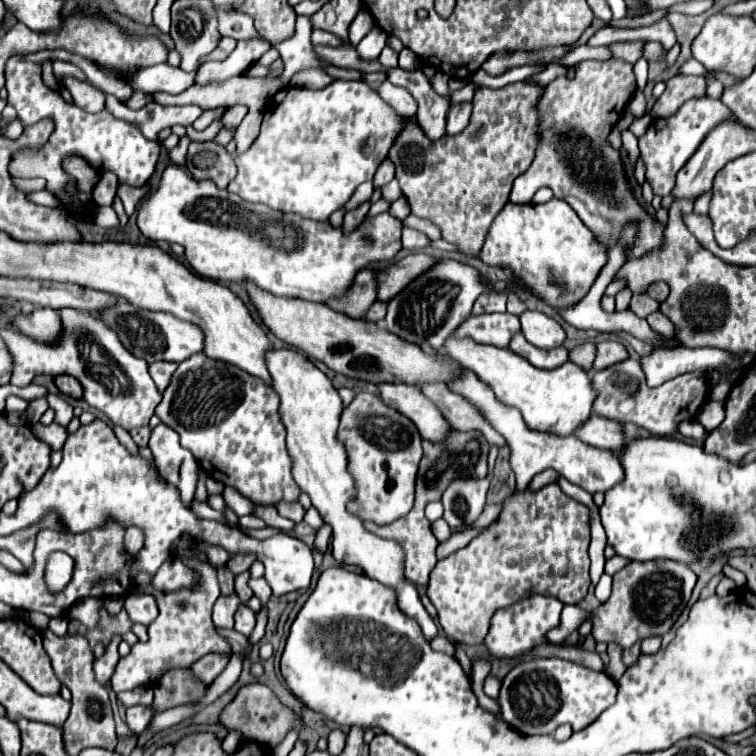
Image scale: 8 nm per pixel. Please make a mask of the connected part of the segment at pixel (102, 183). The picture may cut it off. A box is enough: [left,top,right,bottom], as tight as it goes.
[94,173,118,205]

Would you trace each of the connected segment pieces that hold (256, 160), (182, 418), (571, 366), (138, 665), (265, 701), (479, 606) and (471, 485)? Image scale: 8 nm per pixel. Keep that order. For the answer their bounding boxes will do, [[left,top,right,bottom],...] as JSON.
[[228,79,416,221],[156,353,300,505],[444,337,596,435],[110,559,230,693],[220,683,300,747],[428,483,590,645],[440,479,488,527]]

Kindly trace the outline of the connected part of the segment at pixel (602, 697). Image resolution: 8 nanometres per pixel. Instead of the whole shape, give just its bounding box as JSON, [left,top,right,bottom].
[498,657,618,735]

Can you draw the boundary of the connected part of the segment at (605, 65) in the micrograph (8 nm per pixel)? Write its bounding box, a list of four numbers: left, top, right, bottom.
[510,59,664,257]

